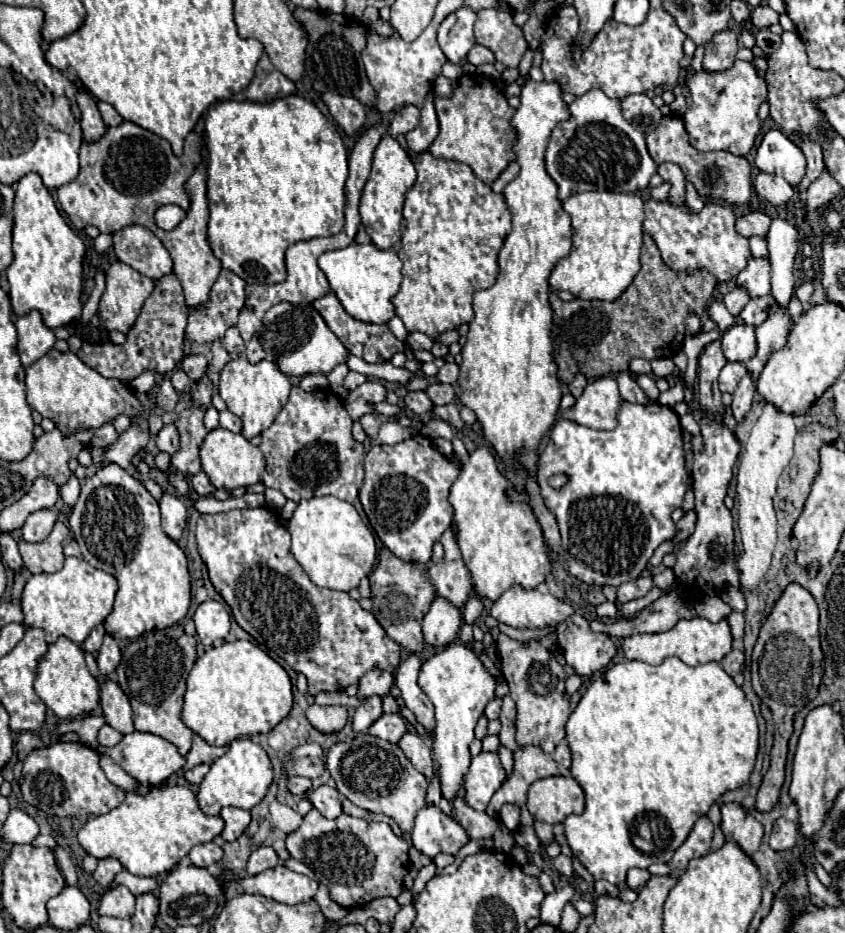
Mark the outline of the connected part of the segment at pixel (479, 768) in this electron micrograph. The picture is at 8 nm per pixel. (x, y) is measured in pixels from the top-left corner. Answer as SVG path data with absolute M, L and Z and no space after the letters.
M480 753L478 757L472 757L470 769L464 775L468 805L476 811L484 811L492 795L504 781L506 781L506 773L500 765L498 753Z

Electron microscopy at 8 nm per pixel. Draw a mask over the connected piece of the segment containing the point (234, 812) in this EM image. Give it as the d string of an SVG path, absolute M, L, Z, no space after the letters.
M224 807L220 811L220 817L224 819L224 831L220 833L224 841L234 841L238 839L244 829L248 827L250 823L250 811L244 811L244 809L238 809L238 807Z

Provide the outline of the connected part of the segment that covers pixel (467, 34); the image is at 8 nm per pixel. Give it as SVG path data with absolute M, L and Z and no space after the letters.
M462 5L458 11L450 13L442 21L438 29L438 45L450 63L456 65L462 63L472 45L476 43L472 33L474 21L476 21L476 11L466 5Z

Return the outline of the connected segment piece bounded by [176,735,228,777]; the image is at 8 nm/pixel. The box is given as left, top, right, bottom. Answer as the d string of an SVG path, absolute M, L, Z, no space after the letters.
M194 735L192 737L192 749L190 749L190 753L186 755L186 765L176 773L178 777L182 777L190 767L196 767L196 765L200 765L200 763L214 763L218 757L222 757L224 753L228 751L228 747L224 745L224 747L212 747L212 745L208 745L202 737L198 737L198 735Z

